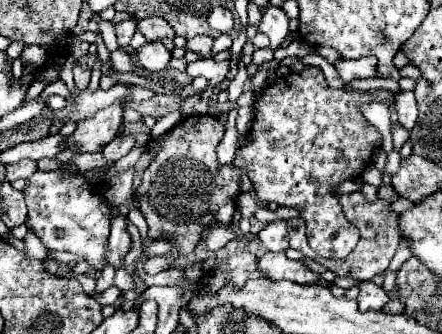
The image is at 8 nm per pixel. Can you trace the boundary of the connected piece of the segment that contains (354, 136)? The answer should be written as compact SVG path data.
M308 66L308 70L304 70L302 74L288 74L278 78L264 90L260 98L256 98L256 118L250 130L250 144L238 150L238 154L246 160L248 174L252 174L256 198L266 204L276 202L278 206L300 210L300 216L308 226L308 242L322 258L346 258L360 238L358 230L344 218L338 196L330 190L344 180L358 178L364 168L372 164L372 152L376 146L380 146L380 134L360 114L360 106L372 100L392 104L392 94L388 90L332 90L326 84L322 70L316 66Z

